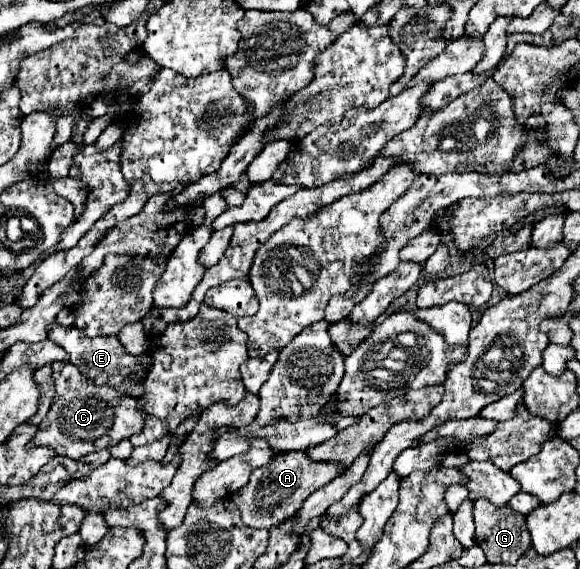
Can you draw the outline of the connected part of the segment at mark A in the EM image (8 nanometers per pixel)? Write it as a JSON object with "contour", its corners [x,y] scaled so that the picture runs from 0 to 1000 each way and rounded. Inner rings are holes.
{"contour":[[[486,794],[462,819],[438,826],[428,854],[403,865],[400,879],[410,889],[410,896],[417,896],[414,903],[417,903],[417,917],[424,924],[466,931],[466,928],[486,921],[486,914],[507,907],[517,896],[517,889],[524,886],[528,872],[534,872],[534,865],[541,865],[541,861],[555,858],[559,851],[566,851],[569,844],[576,844],[579,830],[583,830],[583,815],[538,812],[528,801],[528,794]]]}

